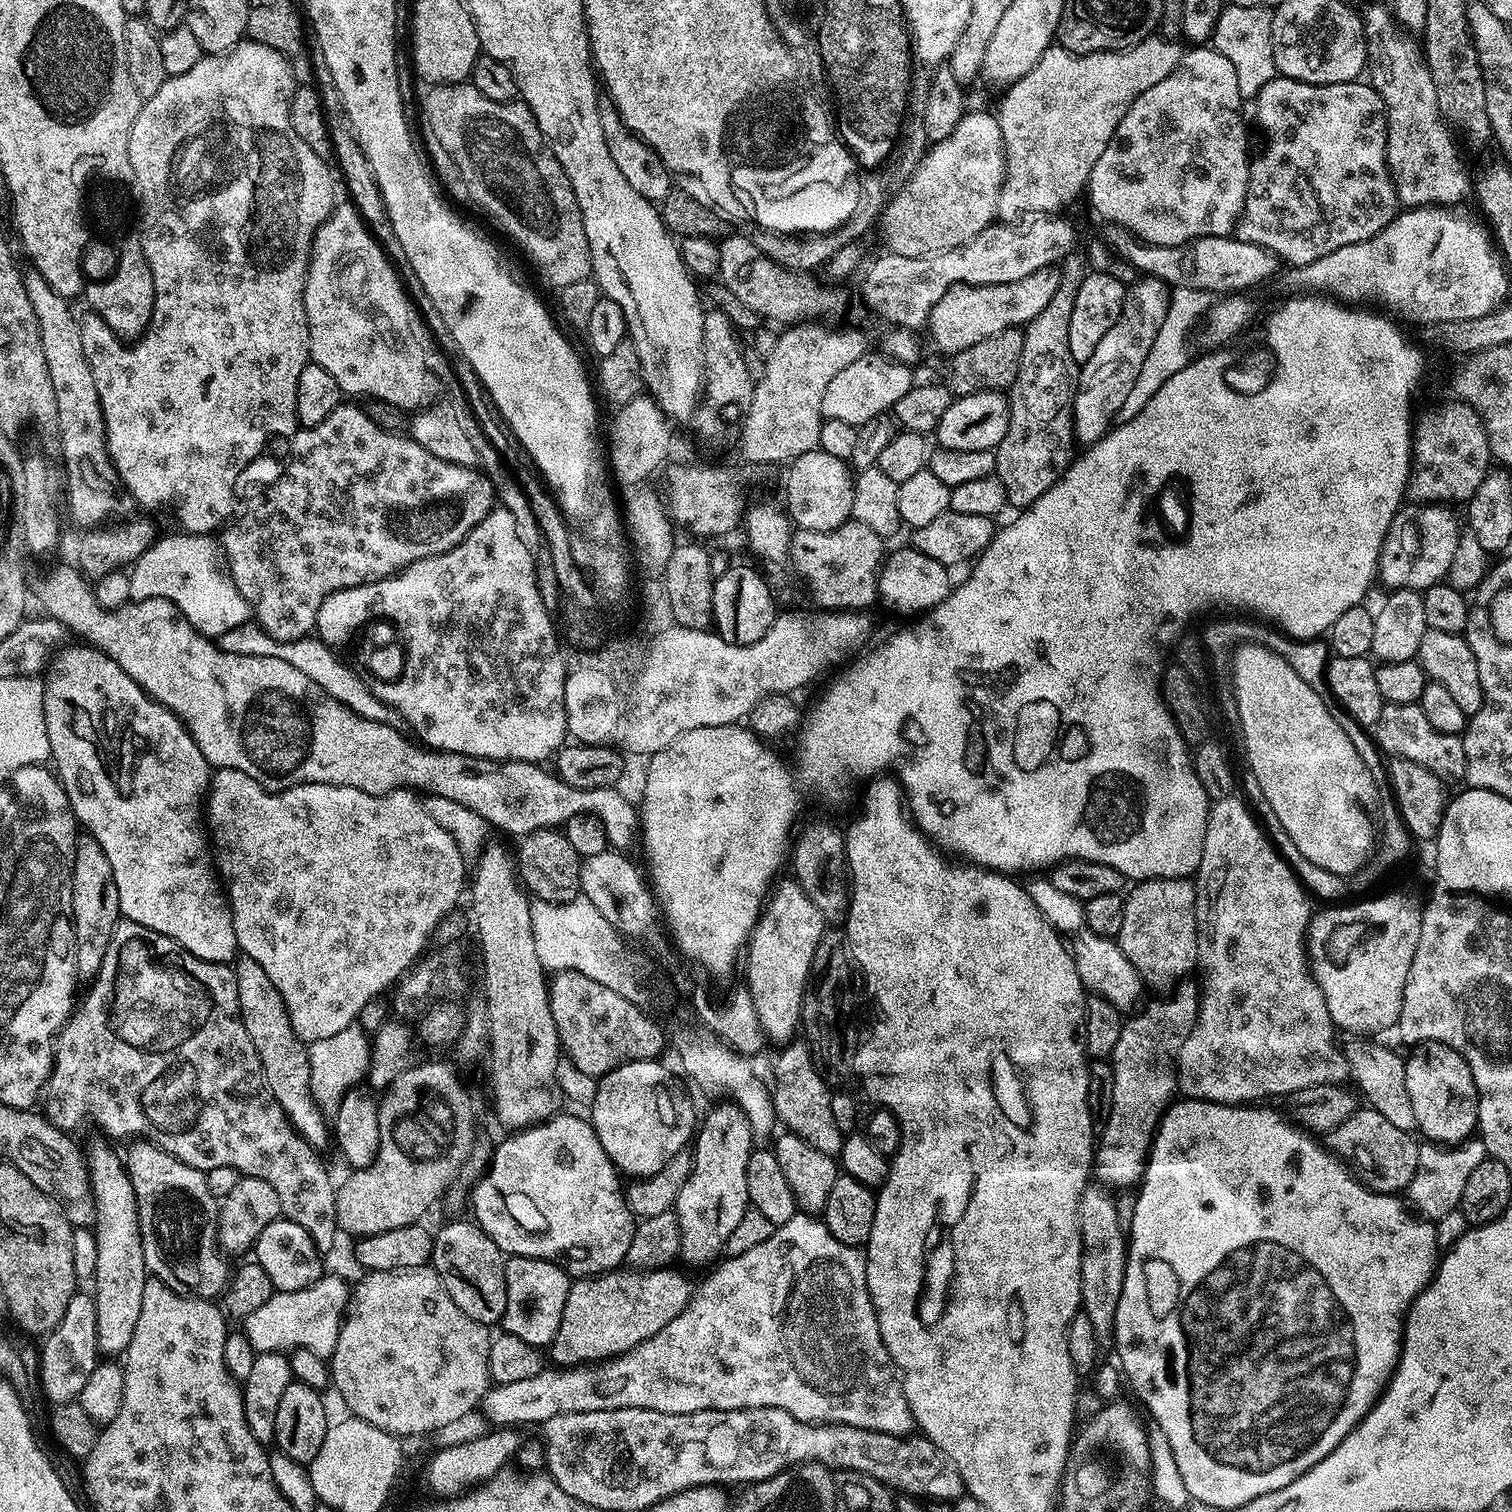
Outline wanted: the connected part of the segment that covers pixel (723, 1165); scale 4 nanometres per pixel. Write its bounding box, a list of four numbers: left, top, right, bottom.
[674,1102,754,1265]

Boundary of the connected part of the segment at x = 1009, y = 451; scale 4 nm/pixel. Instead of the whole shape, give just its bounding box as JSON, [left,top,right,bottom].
[994,255,1086,510]

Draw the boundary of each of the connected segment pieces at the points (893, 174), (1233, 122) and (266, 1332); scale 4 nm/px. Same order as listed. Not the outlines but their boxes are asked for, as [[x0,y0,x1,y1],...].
[[752,135,918,272],[1086,46,1250,246],[242,1274,350,1357]]

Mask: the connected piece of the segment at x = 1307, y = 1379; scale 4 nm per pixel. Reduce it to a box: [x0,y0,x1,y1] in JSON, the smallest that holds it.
[1114,1098,1438,1510]

